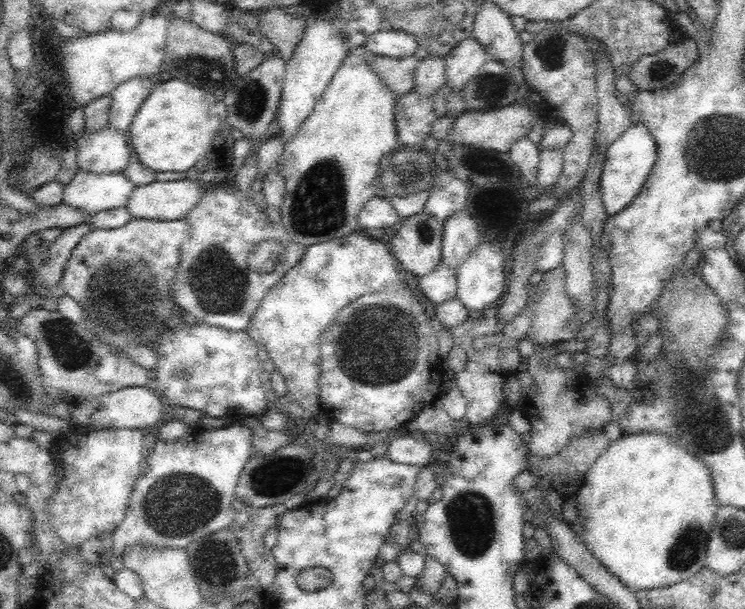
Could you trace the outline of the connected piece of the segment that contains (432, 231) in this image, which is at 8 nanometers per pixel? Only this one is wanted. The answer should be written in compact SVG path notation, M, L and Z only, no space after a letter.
M420 212L420 214L414 214L406 218L402 225L393 231L394 235L385 242L392 252L392 257L398 262L400 269L410 272L420 279L435 272L441 264L443 232L444 221L438 220L425 212Z

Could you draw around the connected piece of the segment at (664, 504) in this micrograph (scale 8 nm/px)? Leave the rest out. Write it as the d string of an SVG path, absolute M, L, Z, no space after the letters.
M642 432L642 434L625 434L622 438L611 441L608 450L602 452L598 460L592 464L590 470L585 472L584 482L574 496L577 501L576 507L579 511L577 520L571 523L573 531L582 541L582 544L586 546L586 549L601 562L601 565L632 591L652 590L654 588L664 588L664 586L678 584L678 582L692 578L696 572L699 572L705 566L709 534L719 507L712 479L708 468L706 468L706 465L701 460L694 458L690 452L684 452L678 444L674 444L666 436L662 436L662 434L644 434Z

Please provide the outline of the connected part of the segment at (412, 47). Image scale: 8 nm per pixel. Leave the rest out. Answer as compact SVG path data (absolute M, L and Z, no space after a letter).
M380 30L376 34L369 34L365 38L363 47L374 54L388 58L408 58L414 56L419 46L416 38L407 32Z

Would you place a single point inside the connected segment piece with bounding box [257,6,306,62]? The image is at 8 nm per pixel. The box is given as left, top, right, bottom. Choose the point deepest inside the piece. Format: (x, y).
(282, 30)

